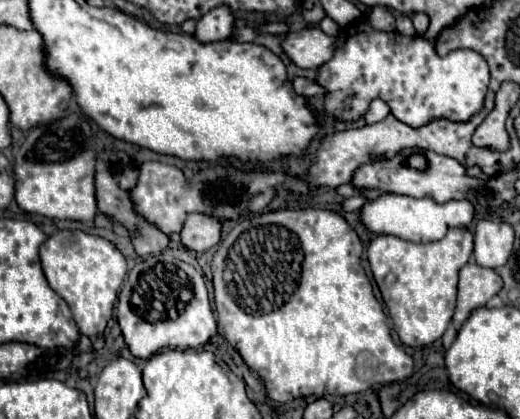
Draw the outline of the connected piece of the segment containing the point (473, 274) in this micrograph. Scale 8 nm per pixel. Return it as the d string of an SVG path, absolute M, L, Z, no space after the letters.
M467 263L459 271L459 295L453 315L453 325L459 329L473 309L483 307L493 295L503 287L501 277L493 269L479 267L477 263Z

